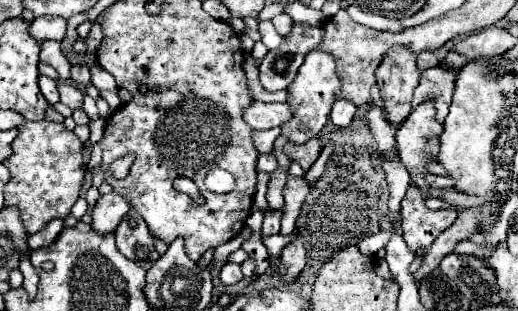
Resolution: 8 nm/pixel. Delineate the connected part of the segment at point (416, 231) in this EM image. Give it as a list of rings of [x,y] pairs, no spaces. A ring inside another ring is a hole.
[[[412,185],[402,201],[402,229],[410,251],[432,245],[432,241],[456,221],[456,211],[452,209],[428,209],[422,195]]]

